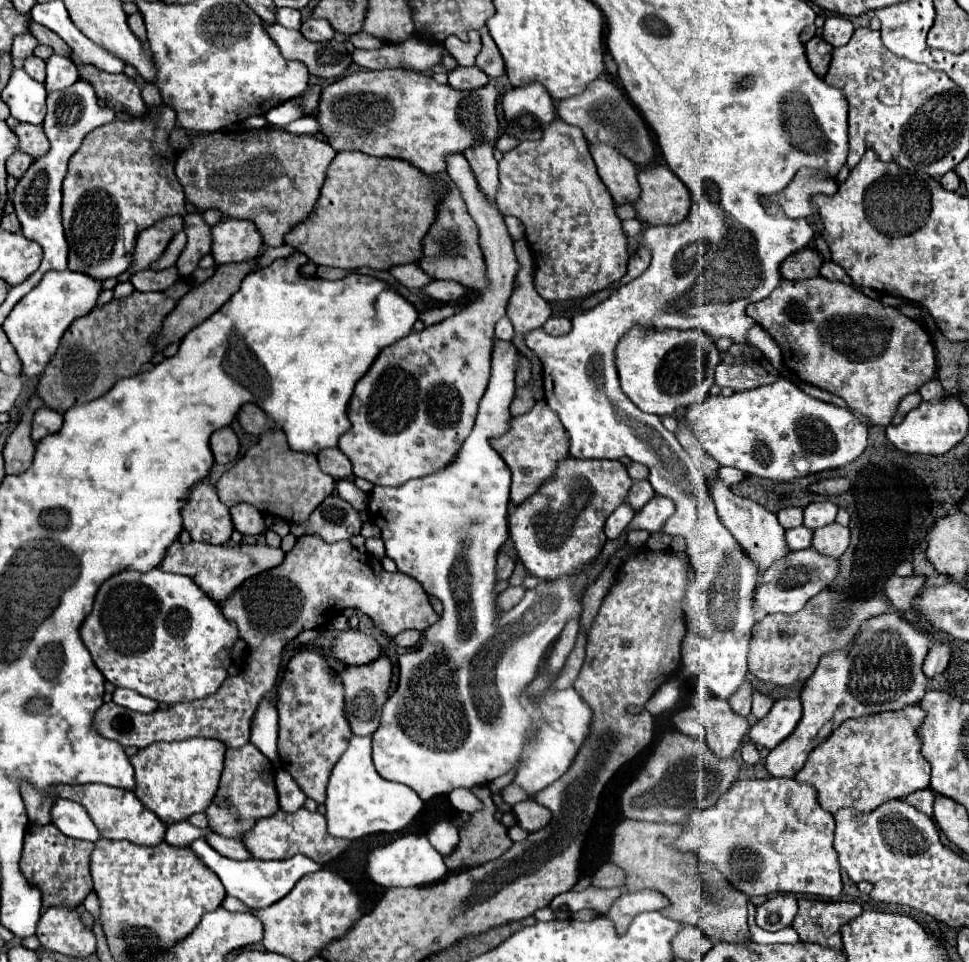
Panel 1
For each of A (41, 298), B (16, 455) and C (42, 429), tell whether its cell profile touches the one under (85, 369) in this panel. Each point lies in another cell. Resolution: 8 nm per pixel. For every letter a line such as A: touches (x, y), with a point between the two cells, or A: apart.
A: touches (62, 336)
B: touches (40, 397)
C: touches (54, 410)

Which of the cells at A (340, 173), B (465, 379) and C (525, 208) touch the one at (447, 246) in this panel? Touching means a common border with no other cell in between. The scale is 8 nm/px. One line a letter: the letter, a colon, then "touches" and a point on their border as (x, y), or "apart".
A: touches (434, 221)
B: touches (477, 232)
C: apart

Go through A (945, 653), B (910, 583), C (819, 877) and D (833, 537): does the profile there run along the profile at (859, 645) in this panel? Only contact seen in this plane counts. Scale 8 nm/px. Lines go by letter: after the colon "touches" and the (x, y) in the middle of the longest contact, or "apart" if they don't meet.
A: touches (923, 663)
B: touches (899, 612)
C: touches (782, 777)
D: apart

